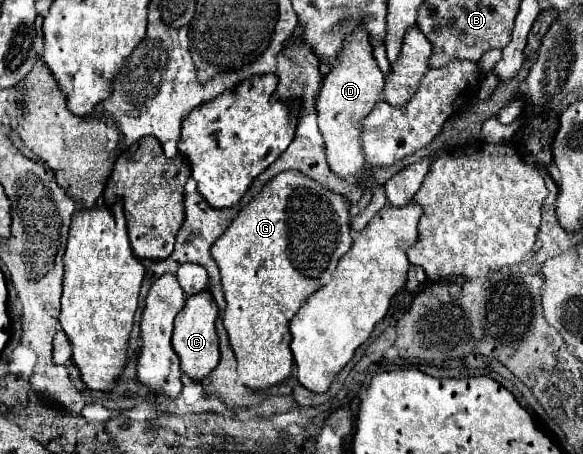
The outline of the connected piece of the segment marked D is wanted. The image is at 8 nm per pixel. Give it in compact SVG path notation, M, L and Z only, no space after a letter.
M357 29L351 41L345 43L345 51L341 51L341 61L323 77L323 87L317 97L319 131L325 139L327 163L329 169L341 179L357 177L365 169L365 157L361 149L361 123L377 105L383 85L385 77L373 57L373 49L369 49L365 31Z

